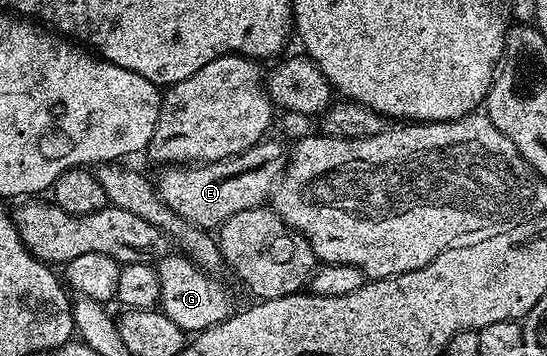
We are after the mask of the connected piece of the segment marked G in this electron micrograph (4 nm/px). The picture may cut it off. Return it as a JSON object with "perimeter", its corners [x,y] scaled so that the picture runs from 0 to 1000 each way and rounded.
{"perimeter":[[[320,705],[311,708],[303,722],[289,725],[283,770],[291,787],[289,865],[302,885],[309,885],[309,896],[316,896],[316,907],[324,907],[324,919],[331,919],[336,938],[355,941],[422,888],[426,860],[413,806],[393,789],[400,784],[388,784],[362,756],[346,725]]]}

